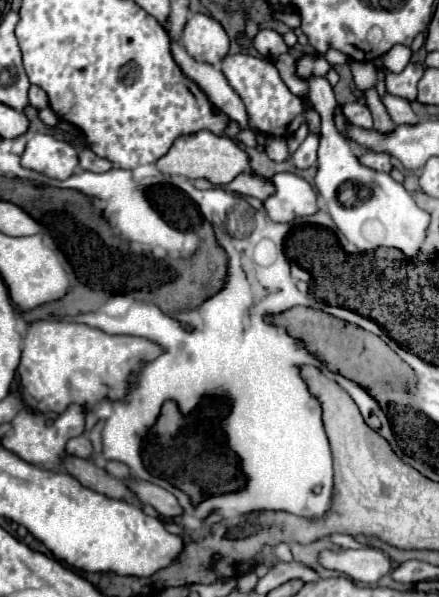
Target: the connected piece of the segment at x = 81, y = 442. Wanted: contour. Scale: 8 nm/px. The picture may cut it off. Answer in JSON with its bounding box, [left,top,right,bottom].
[65,436,91,458]

